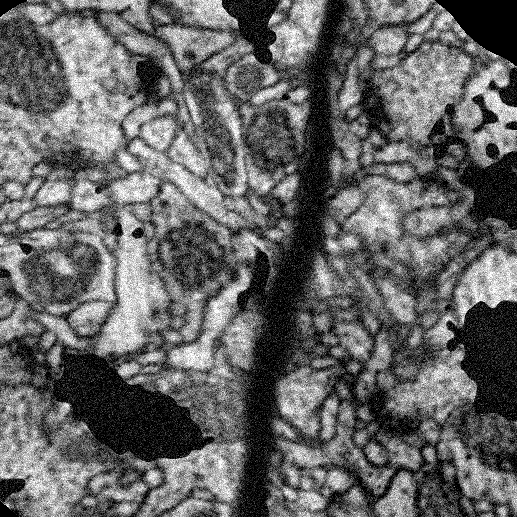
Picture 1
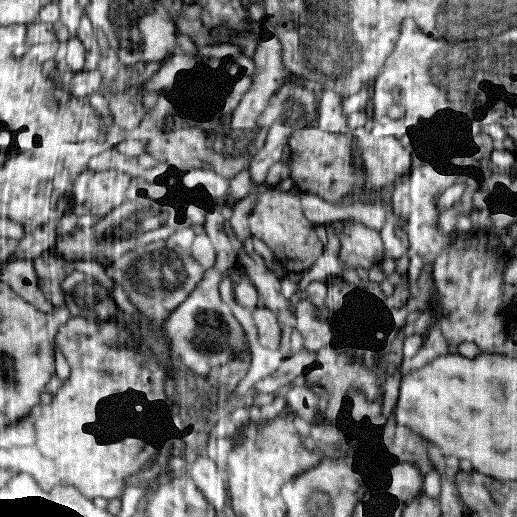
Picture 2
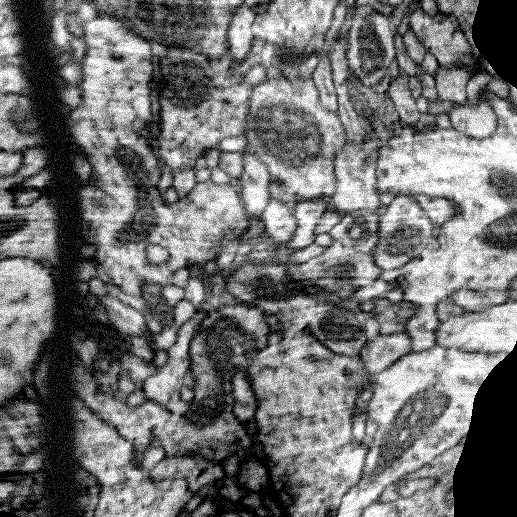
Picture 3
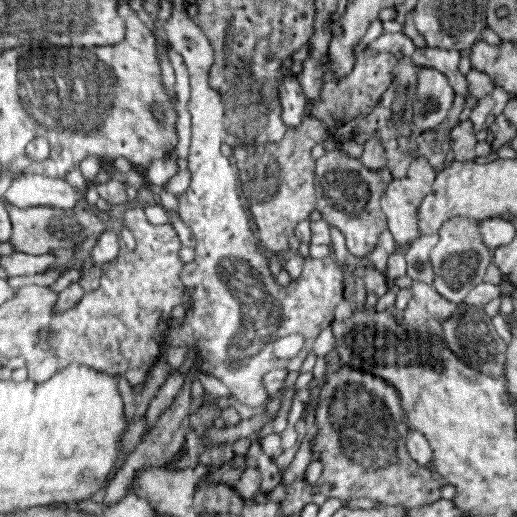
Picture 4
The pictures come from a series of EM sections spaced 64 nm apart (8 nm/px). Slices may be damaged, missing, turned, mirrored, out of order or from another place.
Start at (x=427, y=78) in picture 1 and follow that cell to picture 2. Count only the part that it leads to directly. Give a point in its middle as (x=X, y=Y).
(x=255, y=476)

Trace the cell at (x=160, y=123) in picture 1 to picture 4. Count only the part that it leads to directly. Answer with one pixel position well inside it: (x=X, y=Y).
(x=457, y=260)

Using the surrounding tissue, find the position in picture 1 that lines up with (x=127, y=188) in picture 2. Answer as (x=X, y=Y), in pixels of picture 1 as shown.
(x=171, y=142)

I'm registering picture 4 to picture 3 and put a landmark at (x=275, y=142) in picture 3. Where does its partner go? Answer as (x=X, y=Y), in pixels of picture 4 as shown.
(x=339, y=202)

